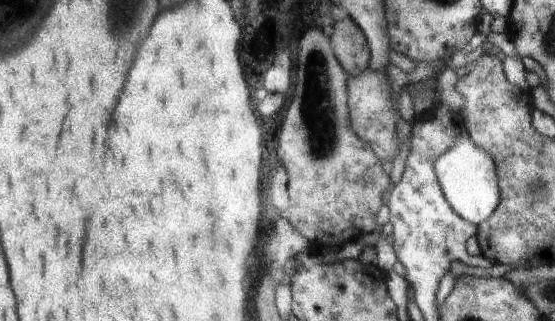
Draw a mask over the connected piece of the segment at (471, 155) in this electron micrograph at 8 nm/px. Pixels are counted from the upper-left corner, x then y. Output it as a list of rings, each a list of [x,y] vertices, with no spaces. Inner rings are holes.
[[[459,125],[458,145],[452,147],[442,159],[438,160],[435,169],[438,171],[442,191],[447,194],[450,205],[464,218],[476,225],[482,225],[490,219],[500,207],[502,188],[496,160],[484,149],[474,143],[465,125]]]

